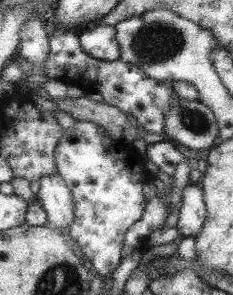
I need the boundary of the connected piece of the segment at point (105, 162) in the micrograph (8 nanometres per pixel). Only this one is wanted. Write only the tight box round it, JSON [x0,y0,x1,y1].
[56,120,154,278]

